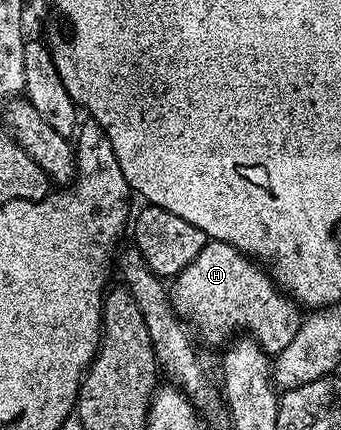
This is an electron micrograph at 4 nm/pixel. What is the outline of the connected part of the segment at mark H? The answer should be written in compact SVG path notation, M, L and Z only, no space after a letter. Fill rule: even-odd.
M218 239L206 241L203 249L199 249L199 257L175 276L171 298L177 315L190 328L197 327L203 342L220 348L238 333L244 333L260 343L270 357L295 341L303 318L302 308L274 283L266 268Z

